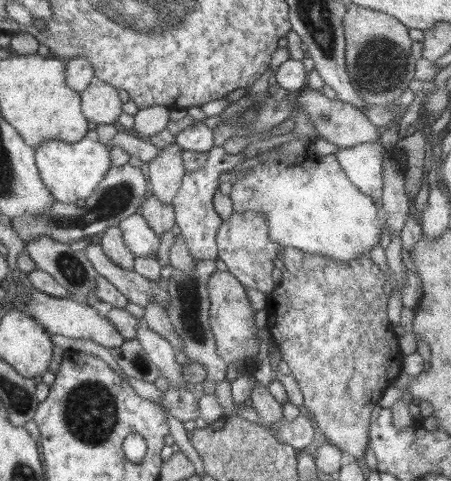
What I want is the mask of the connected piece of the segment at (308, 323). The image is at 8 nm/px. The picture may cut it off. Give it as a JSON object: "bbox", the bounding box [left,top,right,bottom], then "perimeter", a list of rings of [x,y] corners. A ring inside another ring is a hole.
{"bbox":[265,247,403,459],"perimeter":[[[284,247],[284,269],[282,269],[282,279],[276,284],[274,290],[267,294],[267,305],[265,306],[267,318],[269,320],[267,329],[269,330],[271,341],[278,346],[282,360],[287,362],[291,376],[295,379],[300,387],[302,396],[304,397],[303,408],[314,415],[315,421],[318,423],[320,431],[326,435],[327,442],[336,446],[341,452],[348,453],[355,459],[364,457],[364,451],[368,447],[369,426],[373,408],[379,405],[379,401],[384,392],[390,391],[401,371],[403,370],[403,354],[399,349],[399,336],[394,332],[393,327],[388,320],[387,304],[389,296],[384,293],[385,274],[379,269],[379,266],[373,261],[368,254],[359,254],[350,262],[342,262],[334,260],[329,256],[321,254],[310,254],[302,252],[294,247]]]}

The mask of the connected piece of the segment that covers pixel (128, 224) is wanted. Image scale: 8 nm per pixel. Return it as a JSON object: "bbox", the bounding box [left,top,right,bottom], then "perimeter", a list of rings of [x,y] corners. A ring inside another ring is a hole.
{"bbox":[118,212,160,257],"perimeter":[[[140,212],[121,220],[118,227],[125,245],[135,257],[157,256],[160,239]]]}

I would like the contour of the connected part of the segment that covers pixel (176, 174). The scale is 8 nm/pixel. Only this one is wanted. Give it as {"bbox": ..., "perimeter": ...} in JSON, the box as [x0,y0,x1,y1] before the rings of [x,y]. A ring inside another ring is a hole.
{"bbox":[149,142,184,205],"perimeter":[[[175,142],[160,148],[157,156],[149,163],[150,192],[162,203],[170,205],[180,188],[184,173],[183,148]]]}

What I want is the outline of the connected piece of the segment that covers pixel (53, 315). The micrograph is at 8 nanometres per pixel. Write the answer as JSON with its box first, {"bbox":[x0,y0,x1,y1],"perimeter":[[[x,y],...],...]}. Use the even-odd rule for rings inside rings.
{"bbox":[18,286,125,348],"perimeter":[[[28,286],[28,304],[18,298],[18,305],[36,319],[51,334],[60,334],[68,338],[90,338],[106,348],[120,347],[125,338],[116,330],[116,327],[106,318],[101,316],[94,307],[80,304],[68,297],[55,297],[41,290]]]}

